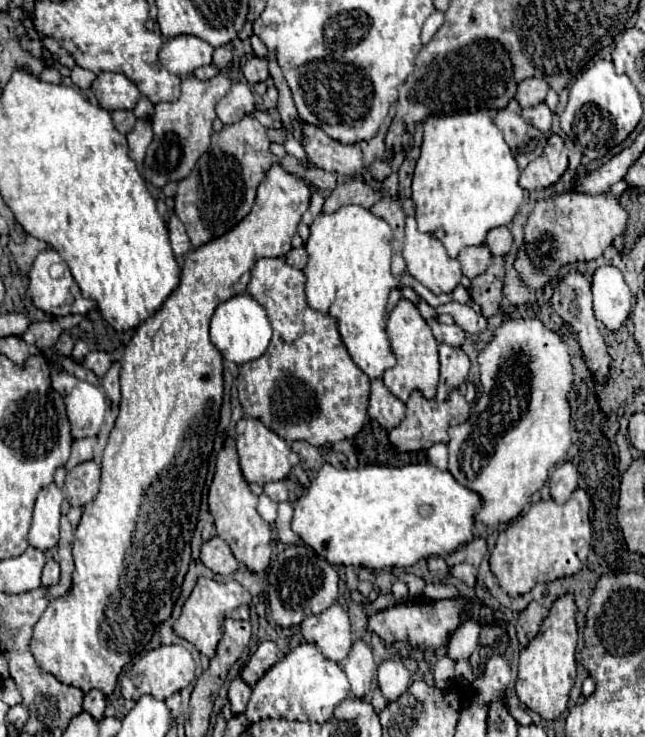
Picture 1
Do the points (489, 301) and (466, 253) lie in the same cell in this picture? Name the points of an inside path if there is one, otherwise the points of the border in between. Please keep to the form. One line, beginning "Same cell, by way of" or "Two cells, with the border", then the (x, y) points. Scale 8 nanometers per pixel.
Two cells, with the border (472, 281), (473, 278), (487, 270), (494, 255)

